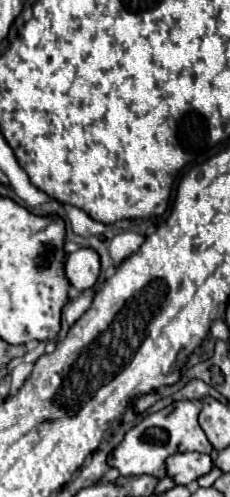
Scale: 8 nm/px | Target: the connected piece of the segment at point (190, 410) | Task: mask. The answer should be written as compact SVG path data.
M172 402L170 406L144 416L144 420L130 428L124 436L124 440L110 452L108 456L108 466L116 468L120 476L142 476L142 474L152 474L156 478L164 478L166 472L166 458L178 452L202 452L210 454L212 444L208 442L204 430L198 424L198 412L200 408L190 402Z

